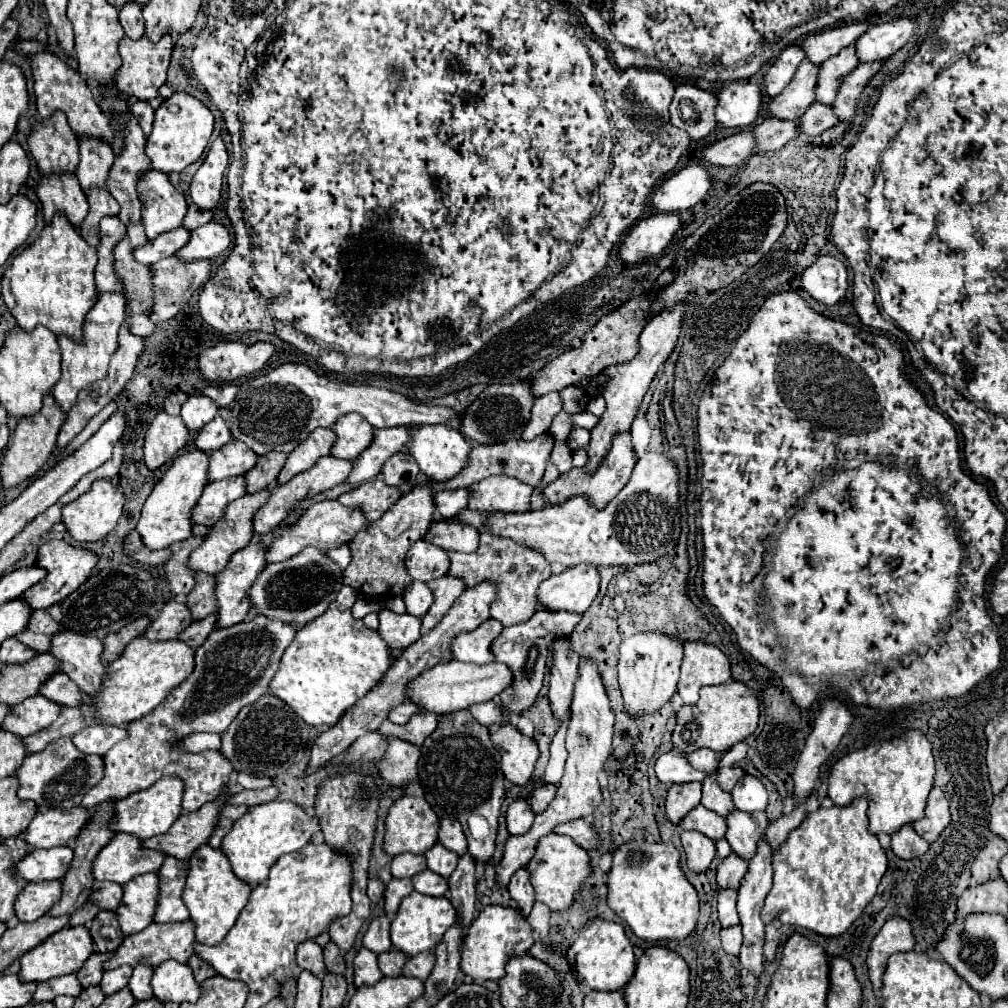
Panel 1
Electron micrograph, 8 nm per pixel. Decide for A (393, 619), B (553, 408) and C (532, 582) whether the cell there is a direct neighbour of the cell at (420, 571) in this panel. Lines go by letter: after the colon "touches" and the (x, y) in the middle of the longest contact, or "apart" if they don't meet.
A: apart
B: apart
C: touches (449, 562)

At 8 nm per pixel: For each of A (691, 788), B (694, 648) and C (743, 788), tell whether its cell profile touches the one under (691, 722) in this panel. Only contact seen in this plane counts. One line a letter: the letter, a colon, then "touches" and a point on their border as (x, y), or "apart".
A: apart
B: touches (706, 686)
C: apart

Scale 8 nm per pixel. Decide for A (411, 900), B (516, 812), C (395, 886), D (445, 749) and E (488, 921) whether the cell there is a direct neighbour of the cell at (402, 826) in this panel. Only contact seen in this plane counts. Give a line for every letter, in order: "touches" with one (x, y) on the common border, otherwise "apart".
A: apart
B: apart
C: apart
D: touches (431, 807)
E: apart

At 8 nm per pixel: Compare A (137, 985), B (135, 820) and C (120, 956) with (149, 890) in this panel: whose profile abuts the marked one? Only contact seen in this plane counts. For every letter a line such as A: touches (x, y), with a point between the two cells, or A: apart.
A: apart
B: apart
C: touches (140, 930)

